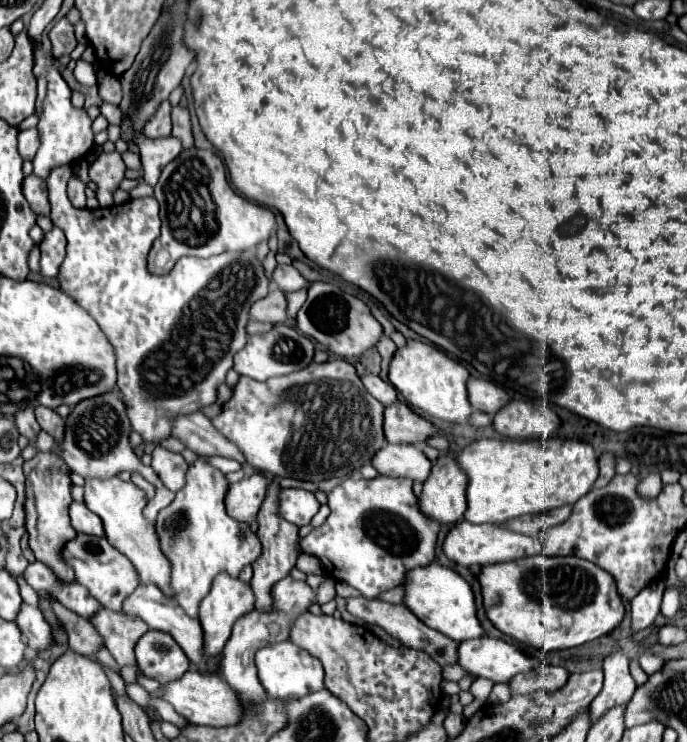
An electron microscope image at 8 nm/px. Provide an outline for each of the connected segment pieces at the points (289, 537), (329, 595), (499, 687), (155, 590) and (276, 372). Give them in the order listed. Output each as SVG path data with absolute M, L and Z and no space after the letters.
M278 482L270 484L270 492L258 512L258 538L262 542L262 556L252 564L254 576L250 580L250 586L256 596L256 610L260 610L260 612L270 612L270 600L274 600L270 590L274 586L274 580L286 578L286 574L290 574L290 570L296 566L296 560L300 556L298 526L294 526L286 520L278 520L278 516L274 516L274 492L278 492L278 488L280 488Z
M327 577L324 584L321 584L316 592L316 599L319 605L325 604L333 600L336 596L334 580Z
M494 684L492 694L488 696L488 702L490 704L502 704L502 702L508 702L508 700L510 700L508 684Z
M140 582L140 586L134 590L134 594L130 594L124 600L122 610L128 616L140 618L142 622L146 622L152 630L160 630L160 632L170 634L180 644L180 648L184 650L184 654L198 666L198 670L206 672L210 668L216 668L218 660L214 660L214 664L202 664L202 660L198 660L198 648L202 648L202 630L200 630L198 620L190 620L190 616L186 616L186 612L182 612L182 608L178 608L174 604L174 600L170 600L168 596L164 598L164 592L156 584L144 584L144 582Z
M276 324L270 332L254 334L248 338L246 346L234 356L234 370L242 376L264 382L272 376L282 376L282 374L290 374L306 368L312 362L312 356L314 356L314 346L310 338L302 336L296 328Z

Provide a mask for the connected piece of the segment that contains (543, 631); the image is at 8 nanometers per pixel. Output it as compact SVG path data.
M542 554L542 556L532 556L532 558L498 562L498 564L484 566L478 580L482 584L484 608L486 608L486 616L490 618L490 622L506 636L540 649L544 653L566 650L566 648L582 646L590 640L596 640L612 632L626 614L624 602L618 596L618 588L614 586L614 578L606 570L578 556L550 558Z

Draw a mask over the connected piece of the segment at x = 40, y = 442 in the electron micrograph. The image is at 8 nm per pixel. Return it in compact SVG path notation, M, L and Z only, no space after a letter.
M40 432L36 438L36 445L38 449L43 452L54 452L54 446L56 446L54 443L54 438L46 432Z

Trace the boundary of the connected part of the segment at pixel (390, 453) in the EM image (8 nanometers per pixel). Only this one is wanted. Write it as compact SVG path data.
M386 444L374 458L372 466L386 476L404 476L410 480L424 482L430 474L430 460L416 444Z

